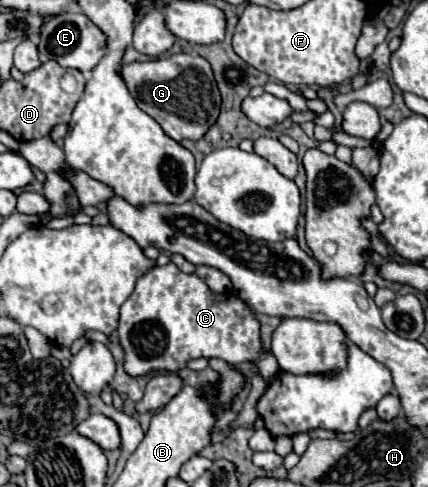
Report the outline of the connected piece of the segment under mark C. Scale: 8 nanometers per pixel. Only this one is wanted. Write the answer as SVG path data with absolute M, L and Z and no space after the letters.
M167 263L165 267L153 267L137 281L133 293L121 305L117 335L123 347L123 369L131 377L143 377L149 373L177 373L187 367L187 361L197 357L221 357L231 365L255 361L267 385L279 371L273 355L261 353L259 323L255 321L253 311L239 297L235 297L235 293L217 295L197 275L187 275L179 271L173 263Z

